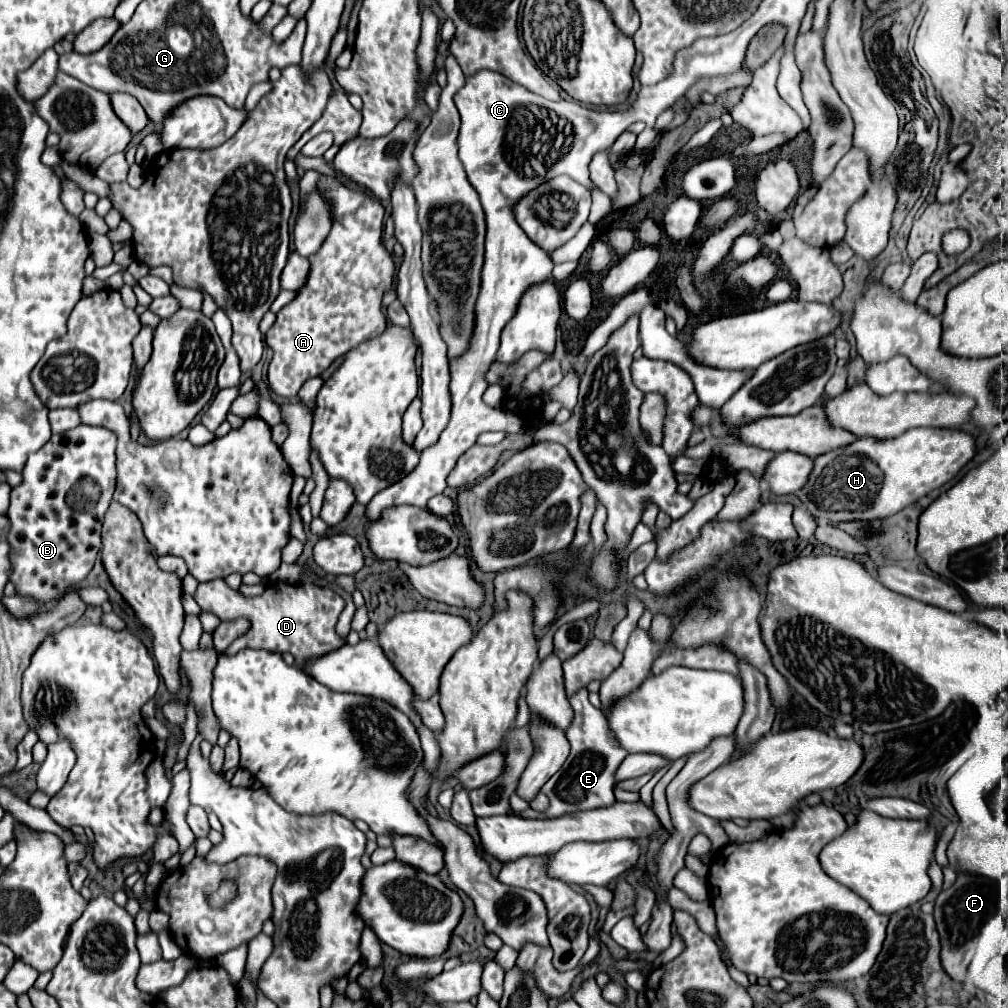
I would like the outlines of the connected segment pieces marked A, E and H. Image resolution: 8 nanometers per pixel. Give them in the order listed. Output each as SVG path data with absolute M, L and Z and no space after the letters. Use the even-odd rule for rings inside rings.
M321 177L317 185L333 203L333 229L319 253L309 257L311 271L307 283L297 291L295 299L277 313L277 321L265 333L265 343L273 349L273 359L269 363L269 385L271 391L281 397L295 397L307 379L319 377L337 357L357 347L361 341L379 337L387 327L385 315L381 313L381 297L385 289L393 287L395 265L383 247L383 205L381 201L369 199L365 193L355 193L339 185L331 177Z
M579 689L571 695L571 705L575 709L573 725L567 729L567 739L571 745L571 755L561 767L561 773L555 773L543 787L543 793L549 797L551 805L547 813L537 813L533 809L527 809L521 813L523 817L559 817L565 815L565 811L585 811L595 807L609 807L617 799L613 795L613 773L617 771L617 765L625 759L625 749L617 749L613 745L613 737L609 737L609 725L605 721L605 715L601 709L595 709L587 699L587 689Z
M909 429L907 433L895 437L895 439L859 439L845 447L833 449L829 453L813 457L813 471L803 485L803 489L797 493L799 501L809 509L813 517L817 517L823 523L837 525L841 521L875 521L885 519L907 505L917 503L923 495L931 493L933 489L939 489L947 481L951 481L959 469L975 455L975 441L971 435L957 431L957 429Z

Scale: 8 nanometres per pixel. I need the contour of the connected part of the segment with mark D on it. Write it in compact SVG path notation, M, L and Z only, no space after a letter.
M213 579L207 583L199 583L193 597L201 609L215 613L221 621L239 617L247 617L251 621L251 629L243 637L235 639L223 651L225 655L235 655L237 651L247 647L275 653L291 653L295 657L295 665L301 669L301 661L305 661L305 657L329 653L329 649L337 649L345 643L345 639L337 637L335 633L335 623L339 613L345 609L345 599L333 589L309 583L273 583L273 593L271 587L267 587L263 595L245 597L241 591L231 589L225 579Z

